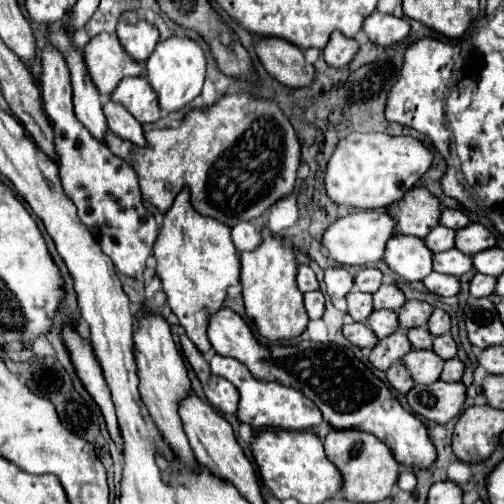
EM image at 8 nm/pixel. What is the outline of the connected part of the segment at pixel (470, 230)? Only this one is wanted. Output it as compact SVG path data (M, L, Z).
M469 224L469 226L461 228L461 230L457 230L455 246L457 246L457 250L465 252L467 256L475 256L481 250L493 248L495 246L495 238L485 226Z

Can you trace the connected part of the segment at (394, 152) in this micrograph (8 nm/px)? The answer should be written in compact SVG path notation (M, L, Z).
M351 132L345 136L325 168L325 192L335 204L377 210L397 202L429 170L433 154L411 136L389 136L381 132Z

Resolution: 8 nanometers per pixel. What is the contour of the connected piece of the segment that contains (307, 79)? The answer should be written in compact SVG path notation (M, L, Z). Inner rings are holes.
M261 38L255 42L255 54L267 74L291 88L303 88L313 82L315 68L305 62L303 52L281 38Z

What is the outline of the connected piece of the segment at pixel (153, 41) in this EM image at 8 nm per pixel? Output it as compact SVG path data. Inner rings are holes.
M125 12L117 22L117 38L127 54L133 56L133 60L143 62L155 50L159 42L159 32L153 24L139 20L137 12Z

